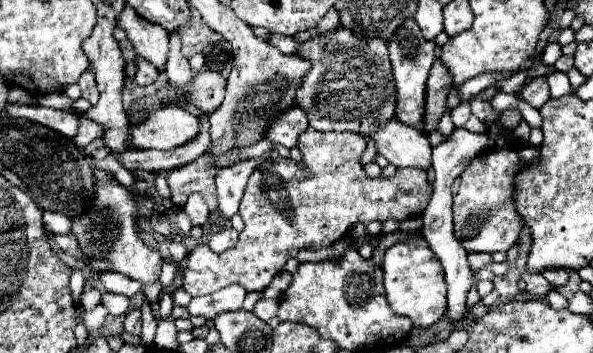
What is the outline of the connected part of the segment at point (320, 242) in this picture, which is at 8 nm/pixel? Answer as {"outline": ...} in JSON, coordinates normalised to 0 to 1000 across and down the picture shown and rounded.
{"outline":[[[519,363],[516,380],[509,380],[503,414],[506,414],[506,425],[509,425],[516,476],[503,470],[503,465],[499,465],[496,453],[489,453],[489,448],[465,448],[465,453],[452,448],[449,459],[442,459],[438,470],[432,470],[432,482],[425,487],[425,499],[422,499],[422,510],[418,510],[418,527],[415,527],[415,544],[411,544],[411,561],[408,561],[408,572],[405,572],[405,601],[401,601],[401,606],[408,612],[415,646],[411,646],[411,657],[405,657],[405,674],[401,674],[401,686],[398,686],[398,697],[395,697],[391,708],[381,708],[381,714],[374,714],[374,720],[364,720],[351,703],[351,697],[344,697],[344,691],[334,691],[334,697],[324,708],[324,720],[320,720],[320,731],[317,731],[317,759],[314,759],[314,771],[310,771],[310,805],[307,805],[307,816],[310,816],[320,839],[347,839],[347,833],[364,827],[364,822],[371,822],[371,816],[378,816],[378,810],[388,810],[388,805],[408,805],[408,810],[415,816],[415,827],[442,827],[442,822],[452,816],[455,793],[459,793],[469,771],[479,765],[479,742],[482,742],[489,725],[499,725],[506,708],[513,708],[513,703],[530,703],[530,708],[536,708],[536,703],[553,703],[553,697],[560,697],[563,686],[570,686],[600,629],[610,629],[610,635],[621,635],[621,629],[627,629],[627,623],[651,629],[654,618],[678,629],[678,623],[685,623],[685,618],[691,618],[691,612],[705,612],[705,606],[712,606],[712,595],[718,589],[718,578],[722,578],[722,567],[725,567],[725,538],[728,538],[728,527],[725,527],[725,516],[722,516],[718,482],[705,482],[705,476],[671,476],[668,493],[664,493],[661,504],[654,504],[654,510],[651,510],[651,504],[617,504],[617,499],[614,499],[614,476],[610,476],[607,459],[604,459],[604,453],[607,453],[607,436],[610,436],[614,419],[617,419],[617,391],[610,391],[610,380],[594,380],[594,374],[536,374],[536,368],[530,368],[530,363]]]}

